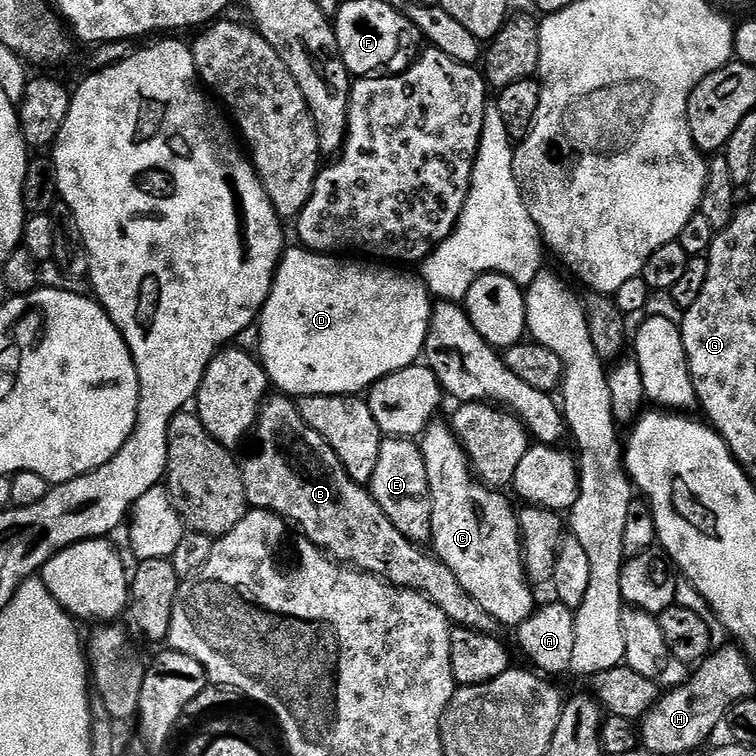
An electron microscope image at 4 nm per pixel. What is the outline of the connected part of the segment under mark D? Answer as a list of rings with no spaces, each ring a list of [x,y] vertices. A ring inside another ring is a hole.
[[[303,246],[295,247],[289,247],[281,255],[280,262],[276,266],[276,276],[272,279],[272,293],[268,295],[268,301],[264,303],[264,309],[261,310],[258,317],[258,329],[260,328],[258,359],[263,364],[264,372],[267,374],[273,389],[279,390],[289,398],[299,398],[301,396],[355,397],[357,394],[367,393],[368,389],[377,384],[382,378],[386,378],[403,368],[409,368],[421,359],[434,307],[433,297],[430,295],[423,279],[417,278],[415,275],[413,275],[414,277],[403,276],[400,273],[403,271],[381,266],[376,262],[357,262],[352,258],[337,258],[332,254],[310,252]]]

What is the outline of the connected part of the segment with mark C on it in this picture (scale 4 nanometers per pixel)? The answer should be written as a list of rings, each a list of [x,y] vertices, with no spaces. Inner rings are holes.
[[[433,422],[424,429],[418,440],[420,453],[426,462],[426,478],[428,479],[428,499],[432,502],[432,539],[431,551],[437,560],[442,561],[458,578],[462,590],[494,618],[497,625],[504,624],[509,630],[520,627],[526,618],[530,618],[538,607],[538,601],[532,597],[533,585],[524,571],[524,557],[520,542],[520,521],[517,509],[512,509],[510,501],[499,491],[485,486],[474,475],[470,461],[464,451],[463,444],[456,439],[447,423]]]

